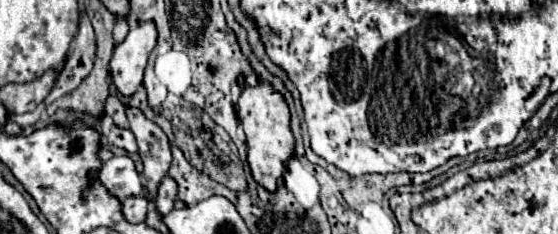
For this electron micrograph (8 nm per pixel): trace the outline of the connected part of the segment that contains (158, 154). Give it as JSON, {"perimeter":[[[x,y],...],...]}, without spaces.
{"perimeter":[[[126,108],[126,118],[128,126],[136,136],[138,142],[138,154],[144,162],[144,188],[150,194],[150,200],[156,202],[156,192],[166,176],[172,154],[170,154],[170,144],[166,134],[160,130],[160,126],[152,120],[148,120],[138,108]]]}

